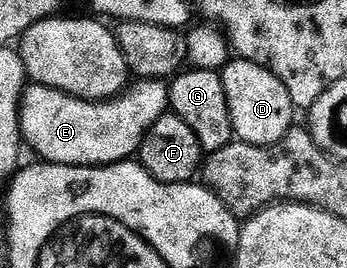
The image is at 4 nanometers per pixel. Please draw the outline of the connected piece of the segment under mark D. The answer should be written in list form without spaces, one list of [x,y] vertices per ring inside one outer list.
[[[235,58],[222,68],[221,75],[225,98],[229,102],[231,131],[242,143],[265,148],[287,136],[296,123],[297,109],[289,98],[289,90],[285,90],[283,83],[269,69]]]

